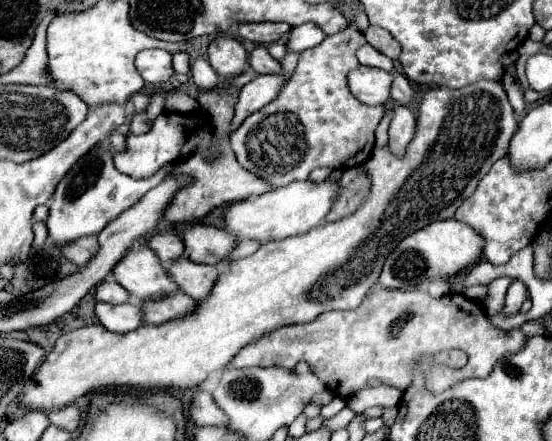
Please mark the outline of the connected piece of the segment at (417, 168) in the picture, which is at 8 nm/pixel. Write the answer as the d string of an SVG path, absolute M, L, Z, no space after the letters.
M480 80L480 82L474 82L474 84L464 86L464 88L460 88L460 90L452 90L452 88L446 88L446 86L432 86L432 88L422 96L422 100L420 100L420 104L418 104L418 112L416 112L416 134L414 134L414 138L410 140L410 144L406 146L404 156L392 154L392 152L388 150L388 146L382 146L382 148L380 148L380 146L374 146L372 156L370 156L368 162L364 164L364 170L368 172L368 178L370 178L370 182L372 182L370 194L364 198L364 202L358 206L358 210L356 210L354 214L350 214L350 216L346 216L346 218L342 218L342 220L336 220L336 222L320 224L320 226L312 228L312 232L306 232L304 236L294 236L292 240L282 240L280 244L264 244L264 248L258 248L258 252L254 252L252 256L246 256L246 258L240 258L240 260L232 262L232 264L228 266L228 270L222 272L222 274L218 276L218 280L216 280L216 284L212 286L208 298L200 300L192 312L188 312L188 314L184 314L184 316L180 316L180 318L176 318L176 320L168 320L168 322L158 324L158 326L154 326L154 324L144 324L142 328L136 328L136 330L128 332L128 334L114 334L114 332L108 332L108 330L106 330L104 326L100 326L100 324L82 326L82 328L78 328L78 330L72 330L72 332L68 332L68 334L62 334L62 336L56 340L56 346L52 348L52 352L50 352L50 354L46 356L46 360L36 368L34 376L32 376L32 378L28 380L28 384L24 386L24 392L20 394L16 406L18 406L20 410L44 410L44 412L62 410L62 408L66 408L66 406L70 406L70 404L76 404L76 400L80 400L82 396L92 394L92 392L98 392L98 388L134 388L134 390L140 390L140 392L142 392L142 390L190 390L190 388L200 386L200 384L206 380L206 376L208 376L210 372L220 370L220 368L224 368L226 364L230 364L230 360L232 360L244 346L248 346L250 342L258 340L260 336L264 336L264 334L272 332L272 330L278 330L278 328L282 328L282 326L312 322L312 320L314 320L318 314L322 314L322 312L330 312L330 310L352 310L352 308L356 308L356 306L360 304L360 300L364 298L364 294L368 292L368 288L372 288L372 286L376 284L376 280L378 280L378 276L380 276L380 268L382 268L386 256L392 252L392 248L396 248L396 244L398 244L404 236L408 236L408 234L412 234L412 232L416 232L416 230L420 230L420 228L432 224L434 220L448 220L448 218L452 218L454 212L456 212L456 208L458 208L468 196L472 196L472 192L476 190L480 178L490 170L490 166L506 154L508 140L512 138L512 134L516 132L516 128L518 128L518 122L516 122L516 118L514 118L514 110L512 110L512 106L510 106L508 98L506 98L506 92L504 92L504 88L502 88L502 82L498 82L498 80Z

